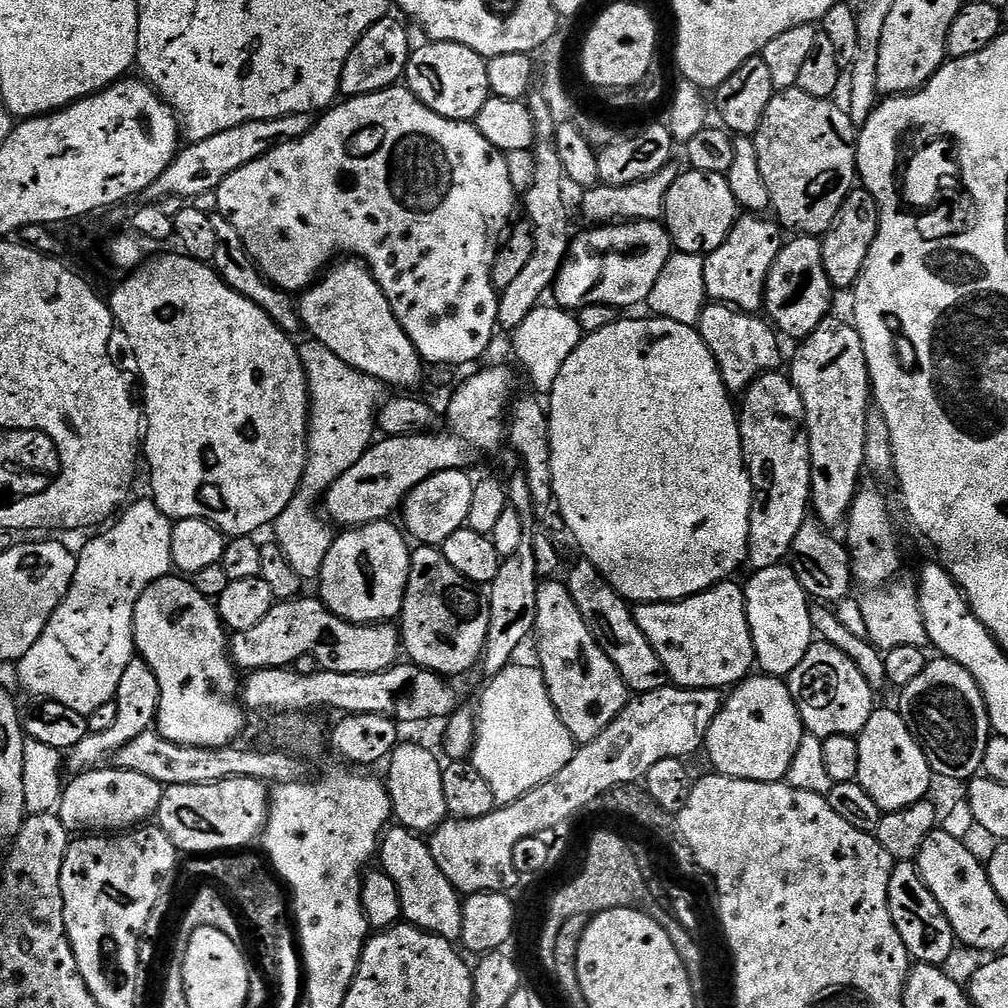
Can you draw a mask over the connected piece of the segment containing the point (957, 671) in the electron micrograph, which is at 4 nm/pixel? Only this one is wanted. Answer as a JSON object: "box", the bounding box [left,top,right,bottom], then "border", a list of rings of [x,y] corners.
{"box":[898,659,990,782],"border":[[[929,659],[926,670],[910,686],[899,689],[898,696],[899,714],[922,746],[933,773],[967,782],[983,769],[990,735],[987,710],[979,686],[958,662]]]}

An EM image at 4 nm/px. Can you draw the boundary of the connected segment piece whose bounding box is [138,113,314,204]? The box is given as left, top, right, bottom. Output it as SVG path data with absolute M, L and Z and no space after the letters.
M309 113L294 114L293 116L283 116L282 118L270 118L269 120L259 120L258 122L246 122L242 126L234 126L230 130L222 130L222 134L214 134L214 138L206 138L189 143L181 147L175 158L162 170L162 174L157 178L145 192L140 193L138 200L140 204L159 204L162 198L167 196L181 196L185 202L192 202L195 196L204 196L215 193L225 178L234 170L246 166L250 162L257 160L262 154L274 150L280 144L285 144L291 140L297 140L307 134L314 123L313 117Z

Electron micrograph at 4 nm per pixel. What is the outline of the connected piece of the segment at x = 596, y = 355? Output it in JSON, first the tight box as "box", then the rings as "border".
{"box":[546,318,752,604],"border":[[[618,318],[613,324],[606,326],[602,330],[587,333],[584,339],[581,340],[580,345],[574,350],[574,354],[570,354],[570,358],[566,358],[566,366],[562,366],[562,370],[554,382],[552,395],[547,397],[546,400],[549,426],[549,460],[550,470],[552,471],[555,507],[560,507],[560,516],[564,519],[565,526],[572,531],[572,536],[576,539],[577,546],[584,551],[581,552],[583,559],[589,560],[596,569],[608,579],[608,583],[612,585],[616,593],[623,596],[625,600],[635,602],[636,604],[657,604],[658,602],[670,602],[671,600],[685,600],[694,594],[704,592],[708,588],[713,588],[715,584],[720,584],[723,580],[735,577],[736,567],[738,567],[740,563],[743,565],[748,556],[750,510],[752,509],[752,483],[748,477],[748,470],[744,462],[744,447],[740,441],[738,408],[735,403],[732,405],[733,397],[730,395],[728,387],[722,382],[722,374],[718,370],[716,359],[712,357],[710,350],[706,346],[706,342],[693,325],[674,322],[673,320],[651,319],[652,320],[624,320],[624,318]]]}

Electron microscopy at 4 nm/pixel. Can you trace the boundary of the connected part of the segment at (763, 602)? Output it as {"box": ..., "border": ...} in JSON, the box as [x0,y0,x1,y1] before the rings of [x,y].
{"box":[743,563,814,678],"border":[[[787,563],[775,564],[761,572],[753,571],[751,575],[748,584],[743,585],[743,590],[748,625],[756,651],[756,664],[761,673],[786,678],[792,673],[794,666],[798,666],[798,662],[806,658],[806,650],[810,650],[810,646],[814,643],[812,609],[808,591],[804,589],[802,582],[798,582],[794,570]]]}

